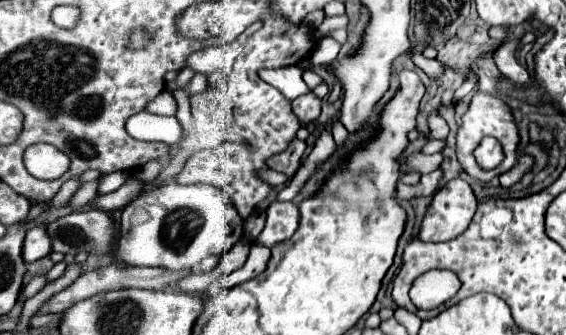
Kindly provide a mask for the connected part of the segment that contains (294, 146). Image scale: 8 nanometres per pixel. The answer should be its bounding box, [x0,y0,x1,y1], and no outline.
[266,138,306,176]

